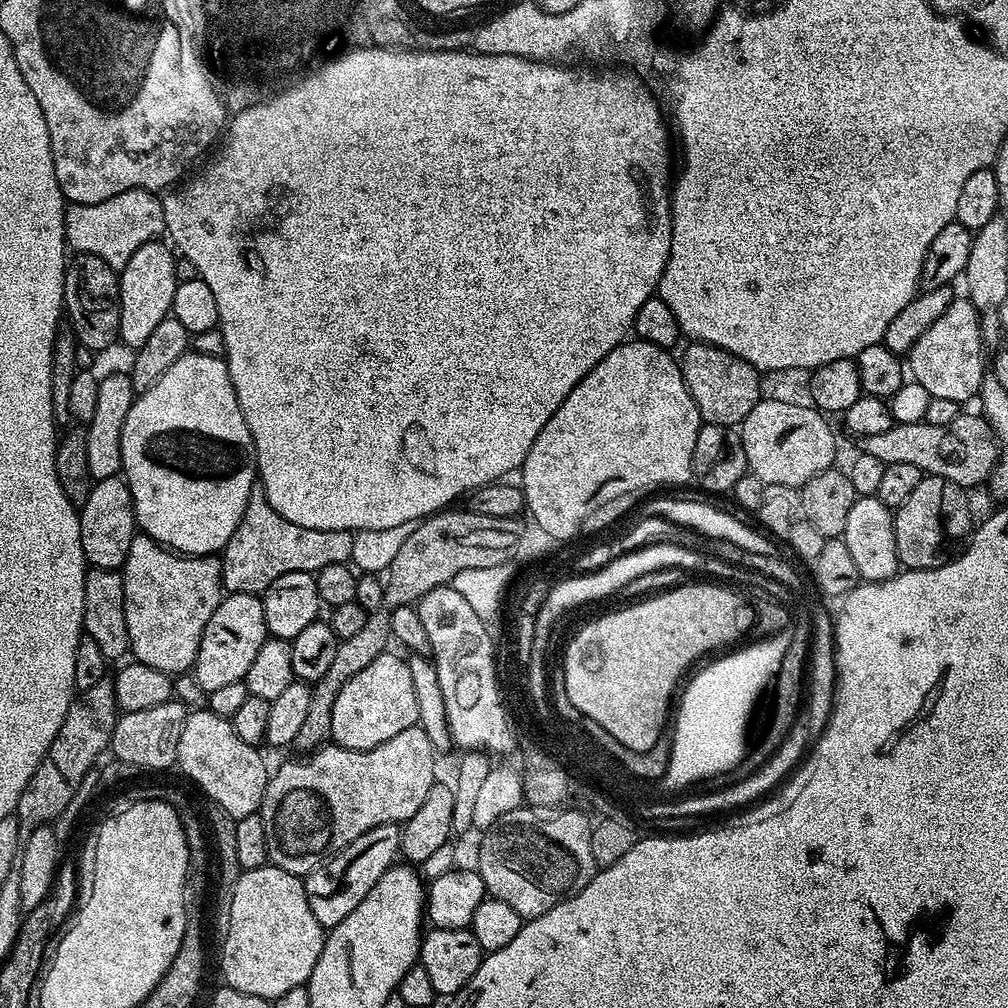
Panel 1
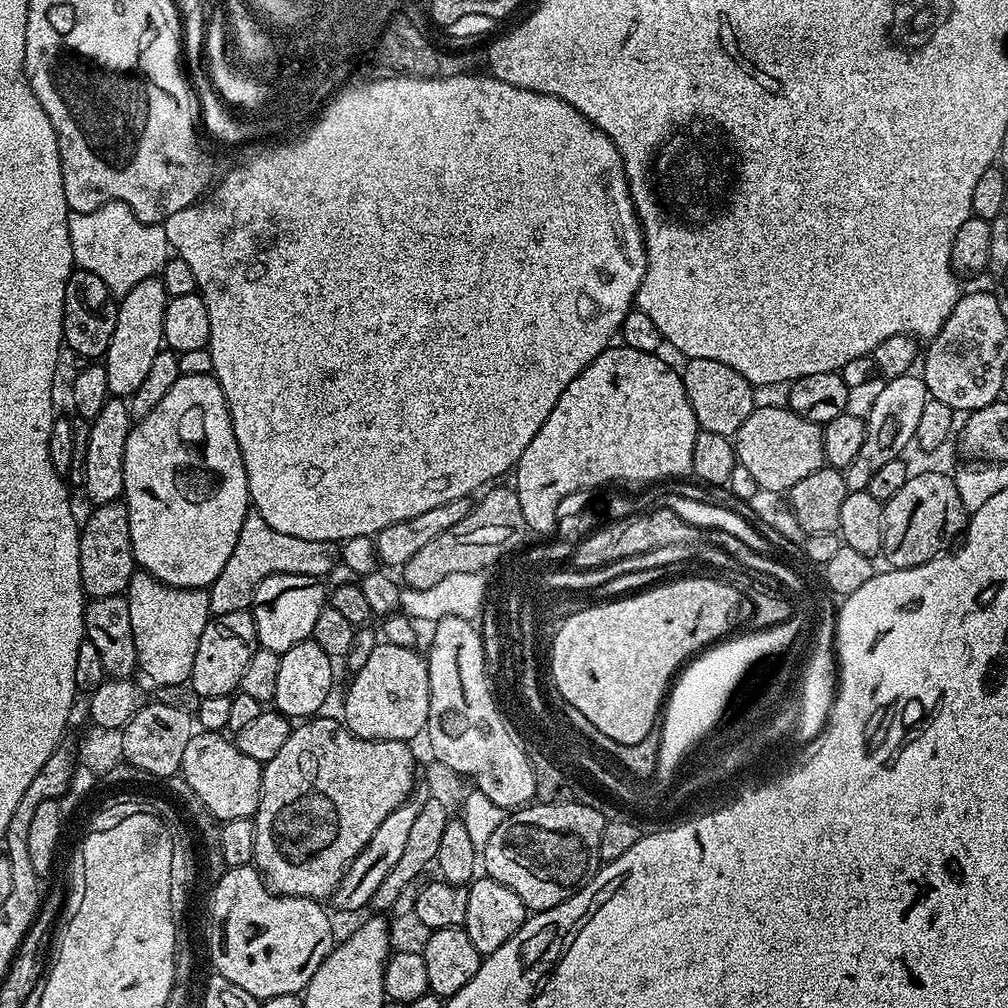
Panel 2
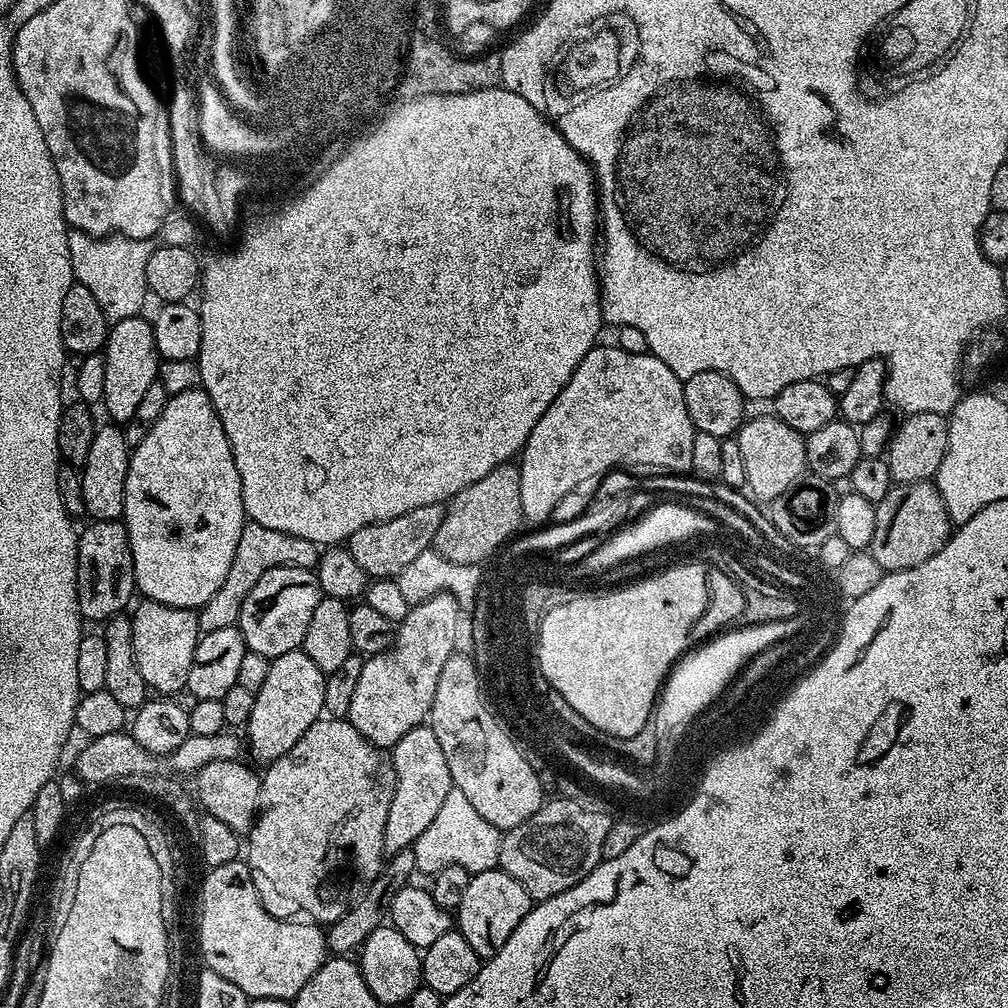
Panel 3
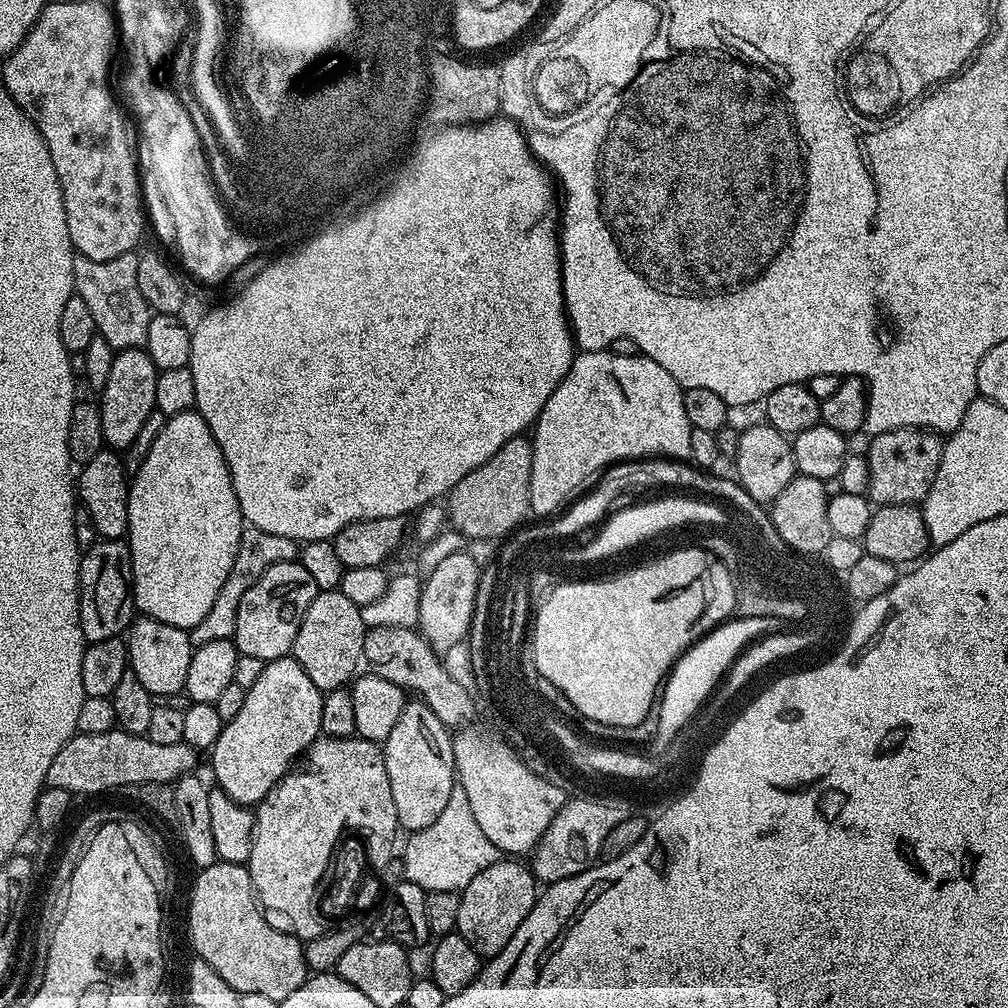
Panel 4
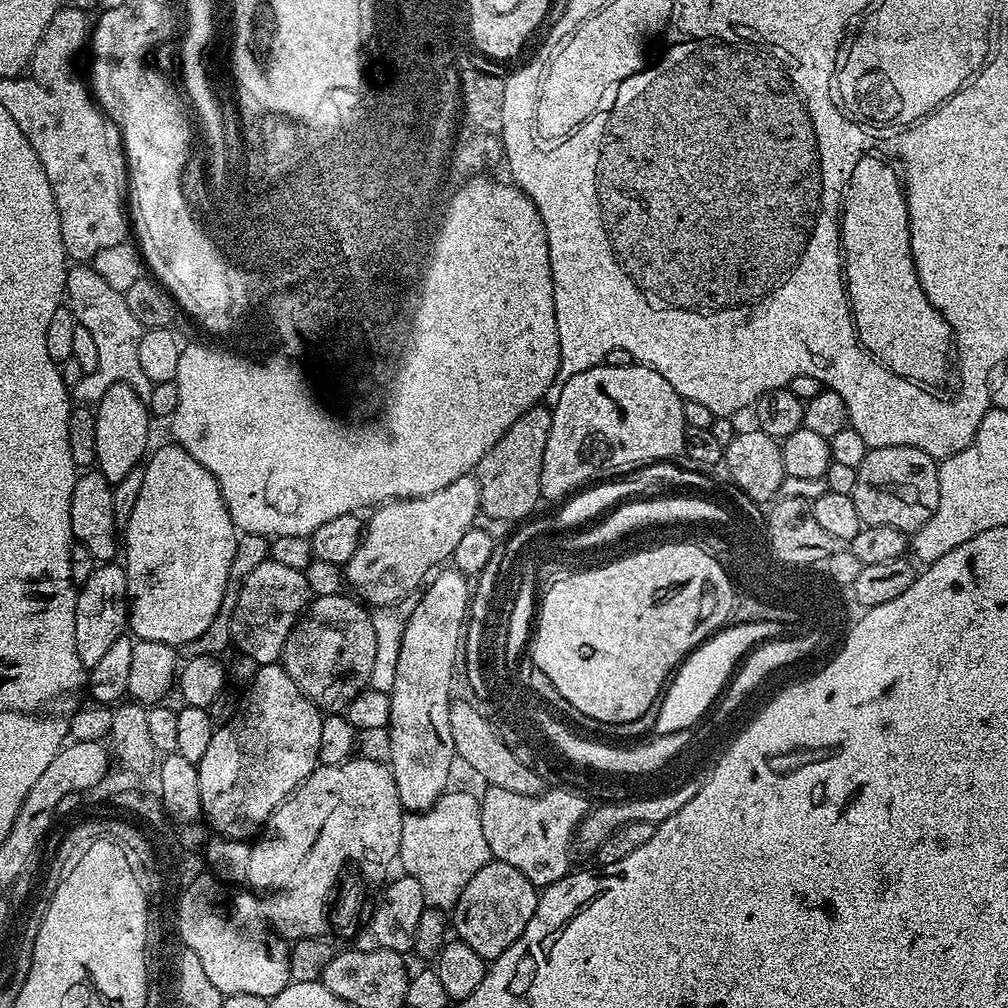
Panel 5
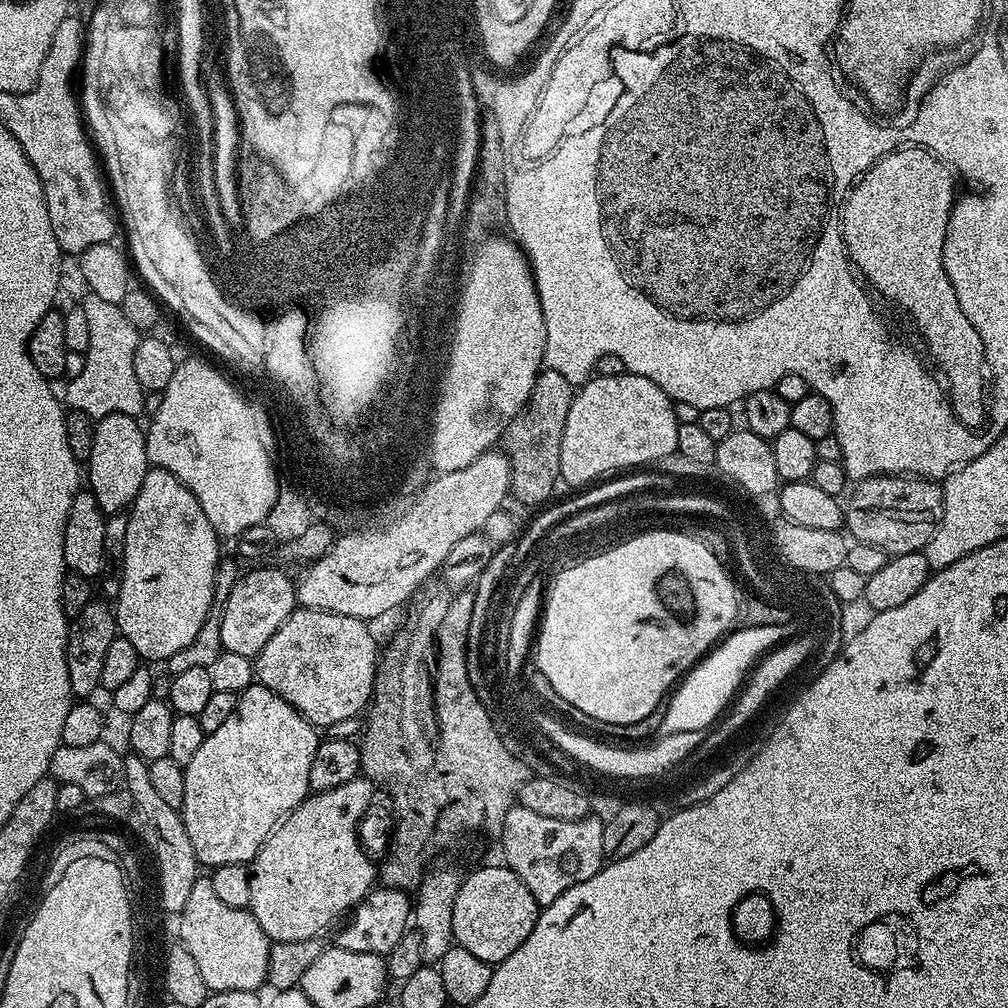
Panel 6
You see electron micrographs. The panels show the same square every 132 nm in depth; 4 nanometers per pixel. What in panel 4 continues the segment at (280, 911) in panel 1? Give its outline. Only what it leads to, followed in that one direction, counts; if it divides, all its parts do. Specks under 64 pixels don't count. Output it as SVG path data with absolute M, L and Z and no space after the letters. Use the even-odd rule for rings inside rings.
M220 860L206 869L200 884L195 884L192 900L192 936L202 958L230 982L235 992L267 994L278 1001L294 994L310 975L303 943L291 931L279 932L267 920L269 917L258 907L245 865Z

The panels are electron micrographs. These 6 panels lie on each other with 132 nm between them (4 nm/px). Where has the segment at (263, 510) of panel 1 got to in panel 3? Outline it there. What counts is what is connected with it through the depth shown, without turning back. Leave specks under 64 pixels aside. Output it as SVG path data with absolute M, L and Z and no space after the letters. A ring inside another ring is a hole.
M248 520L242 534L238 537L238 550L234 550L234 562L230 562L230 571L226 574L226 582L218 586L214 598L198 609L201 633L210 630L222 630L226 626L237 626L242 602L246 602L246 594L254 590L258 578L275 568L307 568L315 569L320 560L321 549L306 538L298 538L298 534L286 534L282 530L270 530L270 526L262 526L258 522Z

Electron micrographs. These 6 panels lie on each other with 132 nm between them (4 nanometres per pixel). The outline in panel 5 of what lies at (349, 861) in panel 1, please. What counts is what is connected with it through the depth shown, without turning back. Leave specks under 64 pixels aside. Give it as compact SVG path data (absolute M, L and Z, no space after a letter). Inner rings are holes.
M455 566L441 567L419 596L420 601L407 613L405 632L401 636L401 650L398 653L394 686L390 693L392 701L386 729L389 748L386 760L394 774L400 805L405 812L425 812L450 788L448 779L452 776L452 760L457 759L457 754L454 750L454 738L450 734L449 669L453 663L453 649L462 643L465 635L466 617L470 612L469 577Z

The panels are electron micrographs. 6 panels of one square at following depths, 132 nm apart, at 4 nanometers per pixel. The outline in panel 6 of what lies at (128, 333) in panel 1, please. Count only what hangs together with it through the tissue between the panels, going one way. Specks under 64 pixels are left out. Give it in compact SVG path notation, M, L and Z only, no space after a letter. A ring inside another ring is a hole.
M110 414L95 421L93 445L86 461L86 484L106 514L124 512L132 505L138 489L142 487L142 478L146 478L148 473L146 432L140 422L137 417L126 414Z

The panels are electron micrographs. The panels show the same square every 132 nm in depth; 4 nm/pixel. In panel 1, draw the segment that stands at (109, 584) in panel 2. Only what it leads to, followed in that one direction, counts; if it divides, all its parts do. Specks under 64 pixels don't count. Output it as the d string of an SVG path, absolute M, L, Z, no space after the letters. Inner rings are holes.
M119 475L95 481L89 492L88 499L78 511L81 524L82 550L85 552L87 563L93 568L123 569L126 562L126 554L130 550L132 537L137 535L138 532L136 511L132 509L132 495L128 489L128 483Z

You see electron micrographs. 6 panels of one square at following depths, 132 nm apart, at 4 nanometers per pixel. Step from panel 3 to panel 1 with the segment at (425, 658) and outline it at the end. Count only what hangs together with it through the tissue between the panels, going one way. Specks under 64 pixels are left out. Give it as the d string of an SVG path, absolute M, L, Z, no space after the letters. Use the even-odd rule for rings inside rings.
M389 650L374 658L366 670L361 670L338 690L338 698L334 698L334 714L330 714L330 740L350 750L370 750L390 738L394 734L402 734L402 730L417 727L418 701L414 696L413 679L410 666L402 655L395 656Z

